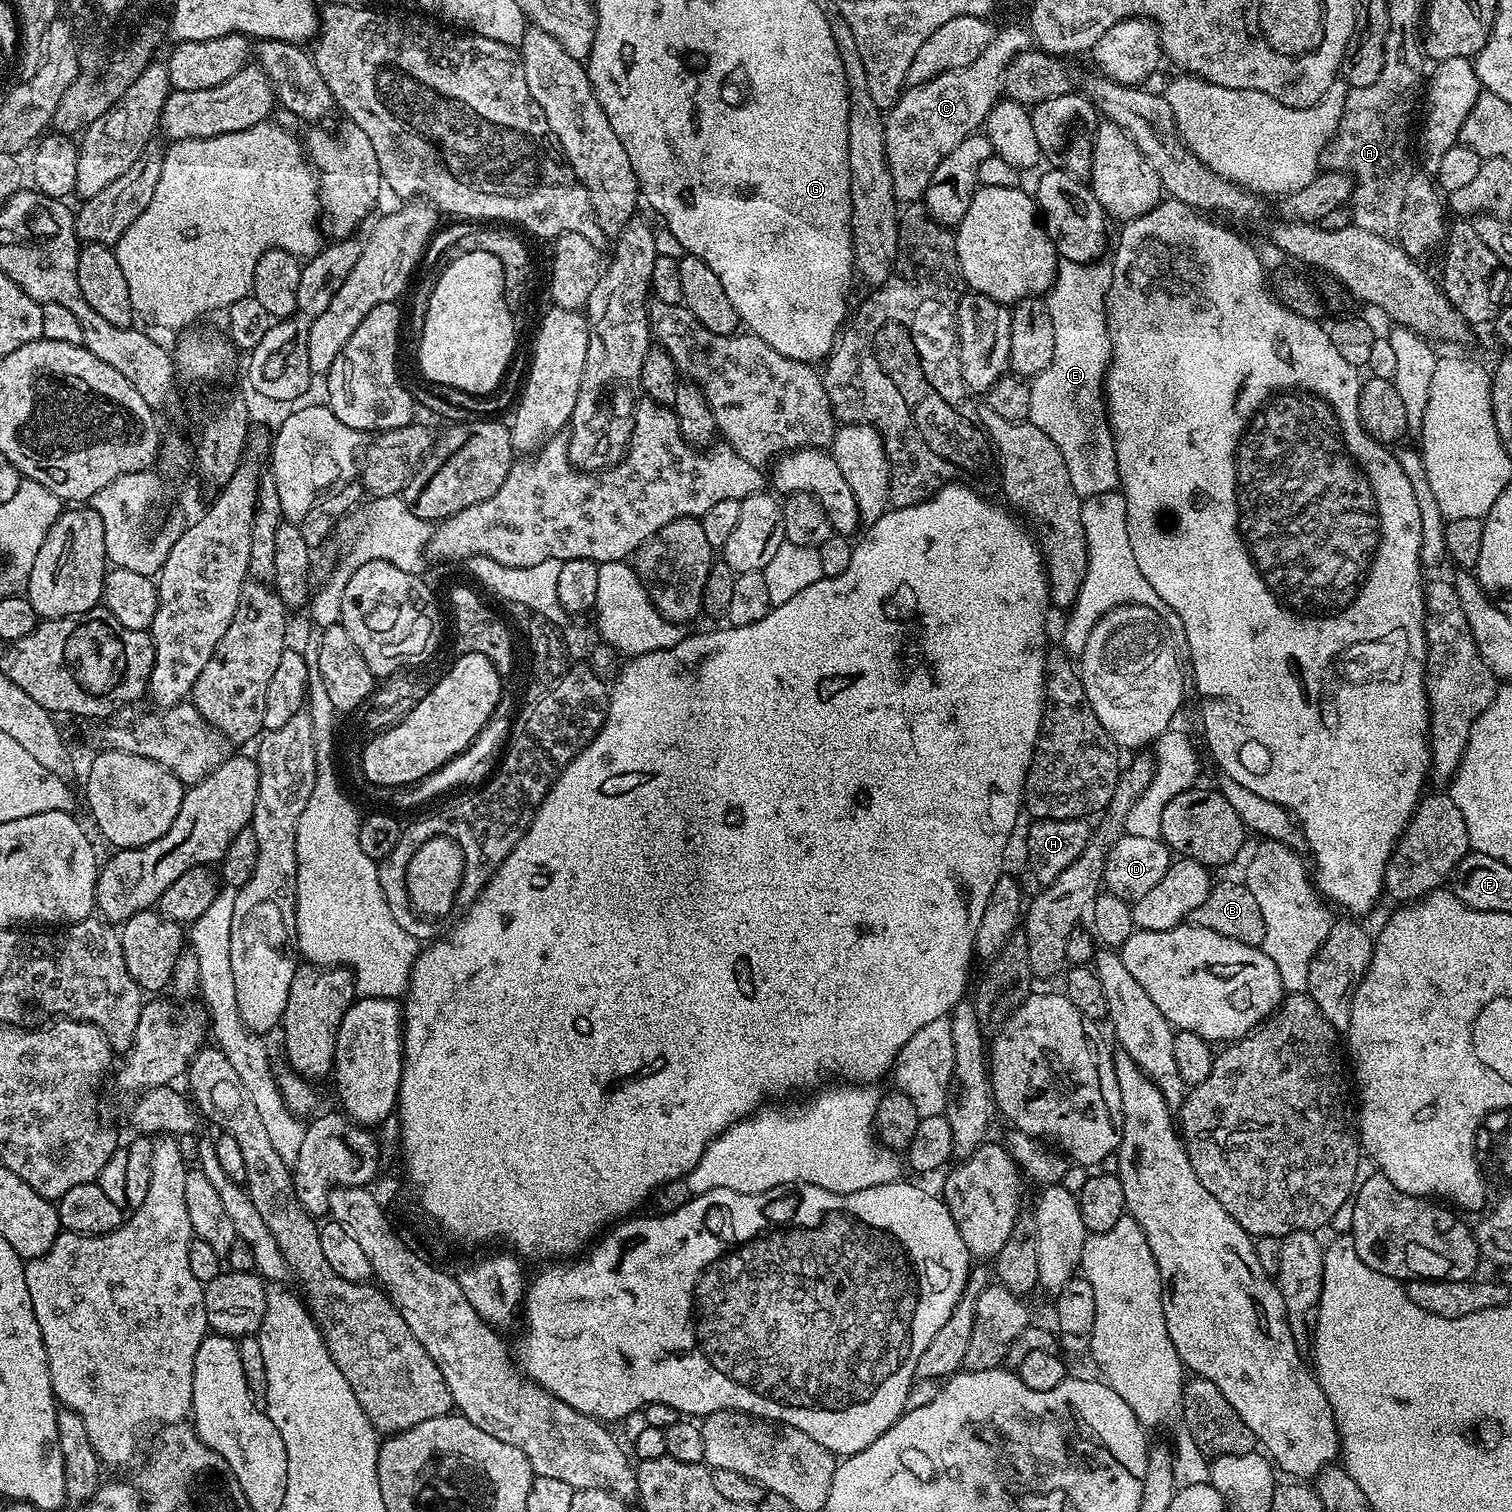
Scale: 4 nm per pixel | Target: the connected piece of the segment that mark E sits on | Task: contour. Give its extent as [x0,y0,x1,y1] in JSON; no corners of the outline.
[1028,263,1120,498]

